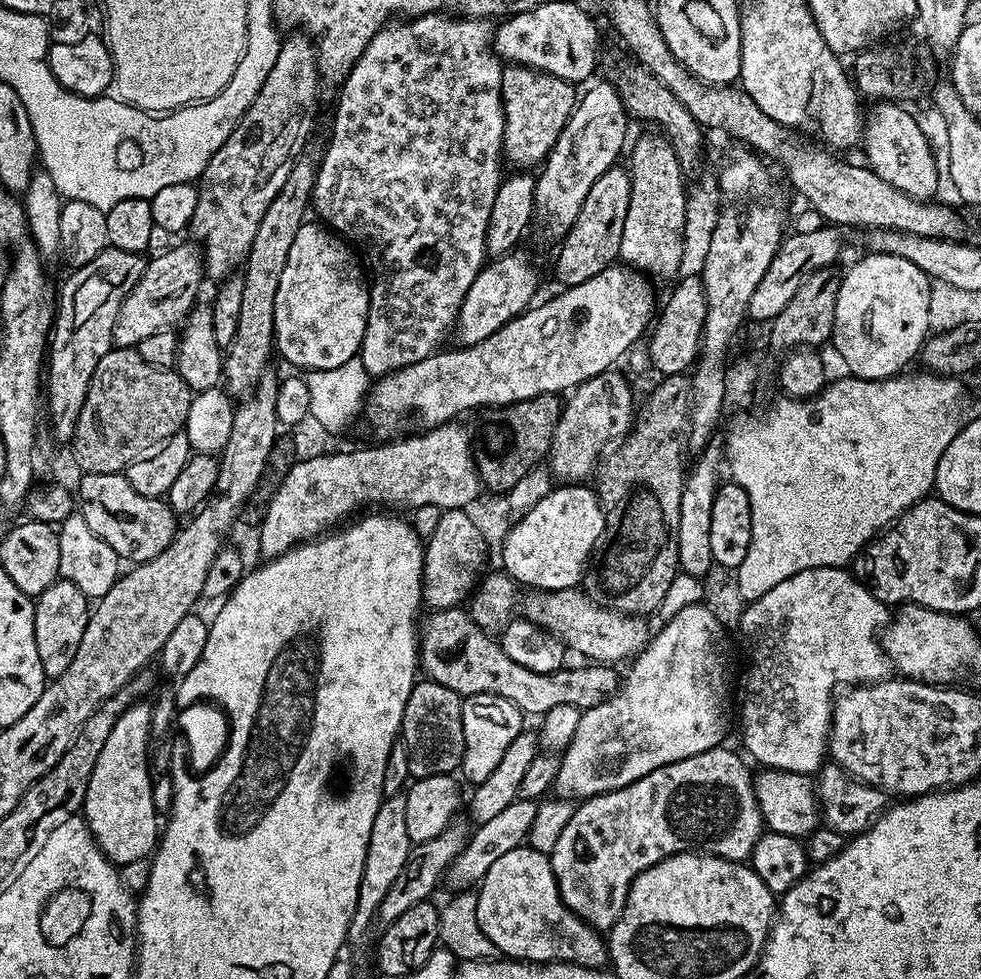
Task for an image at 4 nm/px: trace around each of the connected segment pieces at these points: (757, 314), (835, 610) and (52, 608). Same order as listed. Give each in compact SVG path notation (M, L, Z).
M820 226L824 228L812 228L809 232L796 232L785 235L784 241L780 244L780 249L774 254L774 262L770 262L770 270L762 274L762 282L758 290L754 290L748 303L748 316L751 319L764 320L770 322L782 310L786 310L786 302L794 298L794 293L798 291L798 286L823 268L831 268L840 256L840 236L835 227Z
M841 566L839 568L802 570L798 574L786 578L786 582L778 582L778 586L774 586L774 590L766 590L766 594L762 594L762 598L751 601L745 608L748 609L740 616L740 632L744 635L745 646L748 647L748 669L744 672L744 701L741 704L739 701L738 704L738 712L740 708L740 732L744 735L745 749L743 748L743 751L749 757L752 755L764 768L776 768L787 772L802 772L805 774L815 773L826 760L828 731L832 729L832 705L834 703L834 693L837 691L837 689L835 690L836 684L863 686L879 682L889 675L888 658L885 656L881 641L878 639L878 633L890 619L889 605L883 604L867 584L863 584L861 580L856 579L847 567Z
M58 578L45 592L35 597L34 603L34 642L38 642L40 670L49 681L54 681L66 674L70 662L74 662L74 654L78 654L78 642L82 642L82 634L86 634L90 600L74 582Z

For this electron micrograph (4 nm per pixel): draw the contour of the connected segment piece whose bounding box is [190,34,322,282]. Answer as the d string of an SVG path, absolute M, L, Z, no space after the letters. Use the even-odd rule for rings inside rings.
M304 34L285 35L278 50L278 62L274 62L266 83L262 90L258 90L258 98L250 102L250 110L246 110L218 154L210 158L198 181L198 206L194 206L190 232L197 236L195 239L202 245L202 263L209 281L227 280L247 260L254 234L258 234L258 226L262 223L262 214L266 214L266 206L270 206L278 190L286 186L286 178L290 178L294 162L303 154L304 145L309 143L312 119L316 116L316 91L320 87L322 81L320 69L316 67L315 43Z

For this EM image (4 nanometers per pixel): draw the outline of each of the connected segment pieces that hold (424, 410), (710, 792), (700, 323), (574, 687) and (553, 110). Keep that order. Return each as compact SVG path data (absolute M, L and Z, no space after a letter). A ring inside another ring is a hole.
M627 266L607 268L578 286L560 290L553 300L529 307L527 312L521 312L482 342L455 346L449 352L437 350L422 358L422 362L414 362L402 370L379 377L371 385L366 401L366 420L368 416L369 422L376 427L380 435L377 437L388 438L395 433L392 431L399 426L403 412L413 412L424 423L421 425L435 426L455 421L459 412L468 412L471 408L484 408L489 404L489 409L495 410L538 394L567 393L582 382L619 365L616 363L623 361L635 347L644 327L653 323L652 303L656 296L648 284L651 284L649 277Z
M728 746L711 748L702 754L694 754L693 757L682 758L681 761L664 765L660 769L656 769L650 774L638 778L630 786L619 788L613 792L604 792L600 796L590 796L583 802L577 803L573 817L570 818L565 829L562 830L562 834L559 835L558 842L554 843L554 848L550 855L554 878L558 882L560 897L564 905L568 907L568 910L578 918L585 920L597 932L607 934L612 931L614 922L618 922L618 918L626 906L626 898L628 897L628 891L634 882L634 878L638 878L638 874L650 870L650 866L654 866L659 860L665 860L667 856L672 856L675 852L695 852L709 856L721 856L724 860L747 861L752 855L758 838L765 831L766 825L764 819L760 816L760 807L754 794L754 786L752 785L754 779L753 773L751 771L748 773L748 768L744 765L745 757L739 751L737 752L731 752Z
M681 275L671 285L673 286L672 293L669 294L668 301L664 304L664 313L661 316L659 313L658 323L655 325L656 333L653 334L652 341L646 344L651 367L653 369L656 367L661 377L687 373L700 355L700 339L706 322L704 281L699 275L683 276Z
M463 607L433 611L430 616L432 617L428 621L427 619L423 621L418 632L419 667L427 679L454 690L461 698L474 694L498 694L498 698L506 698L506 702L510 702L522 714L528 715L529 712L530 715L536 716L535 718L543 718L547 712L554 710L554 706L574 706L581 710L598 706L610 699L622 683L621 677L619 675L616 677L617 669L607 663L592 662L587 665L589 668L565 666L557 672L539 672L526 666L518 666L518 662L511 660L489 633L476 625L471 611Z
M508 66L500 73L500 93L504 95L504 150L503 155L508 156L521 169L531 169L531 164L539 165L547 160L556 139L562 134L566 122L576 109L578 92L573 85L566 83L562 78L554 78L545 72L537 72L535 68L523 66Z

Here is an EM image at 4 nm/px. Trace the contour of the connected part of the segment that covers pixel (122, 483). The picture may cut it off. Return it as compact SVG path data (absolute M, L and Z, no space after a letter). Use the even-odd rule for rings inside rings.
M83 473L79 477L78 512L84 516L90 530L117 552L121 561L133 565L154 559L175 538L178 531L177 513L163 499L143 496L130 486L127 475Z

